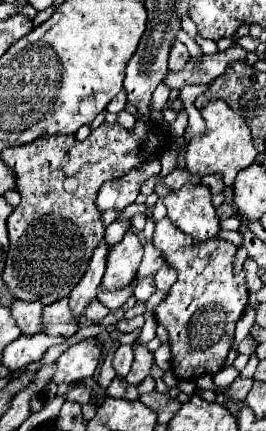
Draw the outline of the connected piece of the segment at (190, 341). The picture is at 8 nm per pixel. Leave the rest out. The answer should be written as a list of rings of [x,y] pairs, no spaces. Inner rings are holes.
[[[167,217],[157,221],[151,241],[155,249],[163,253],[165,261],[179,273],[177,283],[155,309],[157,323],[169,333],[169,347],[173,353],[171,369],[175,377],[183,381],[195,381],[205,373],[213,377],[227,359],[235,337],[235,323],[243,315],[249,297],[245,273],[233,273],[237,247],[215,237],[201,245],[193,245],[193,241],[169,223]]]

